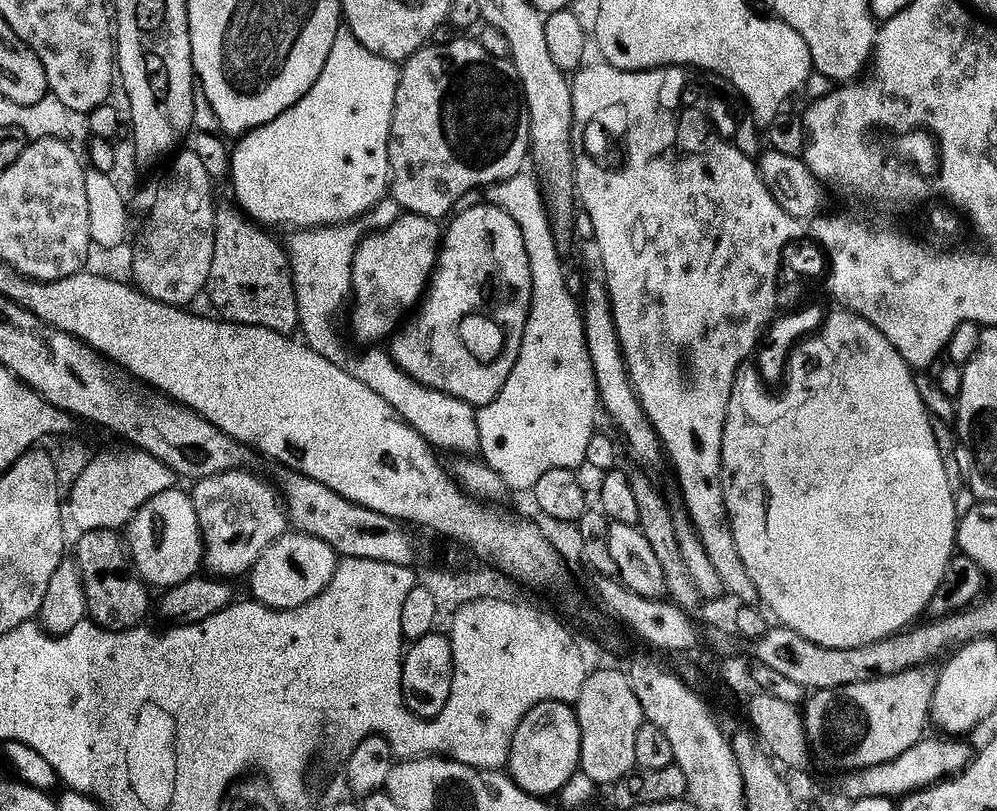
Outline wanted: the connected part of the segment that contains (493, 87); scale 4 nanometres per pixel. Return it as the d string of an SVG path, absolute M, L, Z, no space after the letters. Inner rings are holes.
M476 40L435 44L419 48L403 61L400 68L392 112L388 167L391 199L399 202L404 212L429 216L440 222L471 188L483 189L496 184L515 176L525 167L530 156L530 125L526 90L511 59L503 55L491 56Z

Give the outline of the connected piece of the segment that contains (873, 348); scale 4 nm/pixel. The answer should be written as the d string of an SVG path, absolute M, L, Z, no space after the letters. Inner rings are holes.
M829 311L825 315L823 324L813 336L797 343L792 360L792 388L788 388L788 396L748 396L748 388L749 392L755 389L756 381L750 370L737 372L722 434L720 477L734 546L742 558L745 574L756 588L757 597L768 603L767 611L773 617L776 615L783 627L802 634L802 638L810 638L810 642L831 648L849 648L866 646L875 640L893 636L895 632L907 629L915 621L912 619L927 609L957 547L958 511L956 500L952 497L952 484L948 481L951 480L950 474L942 466L942 454L932 429L933 421L918 394L918 380L913 369L908 367L902 354L890 346L883 331L876 325L855 312L836 311L840 312Z

